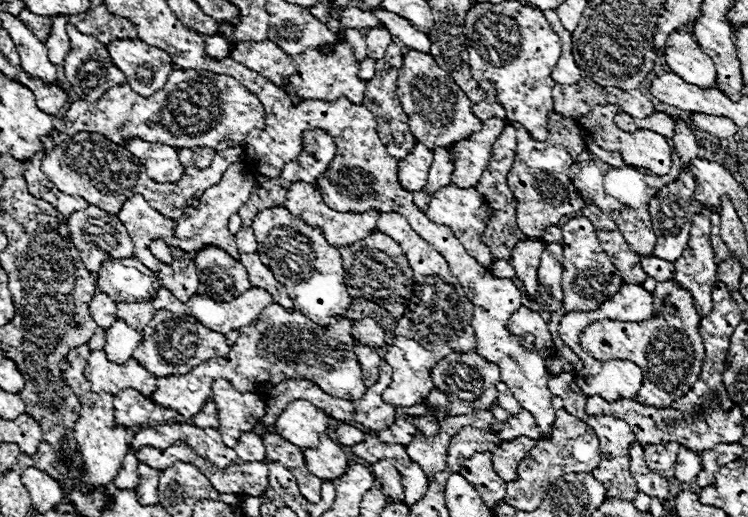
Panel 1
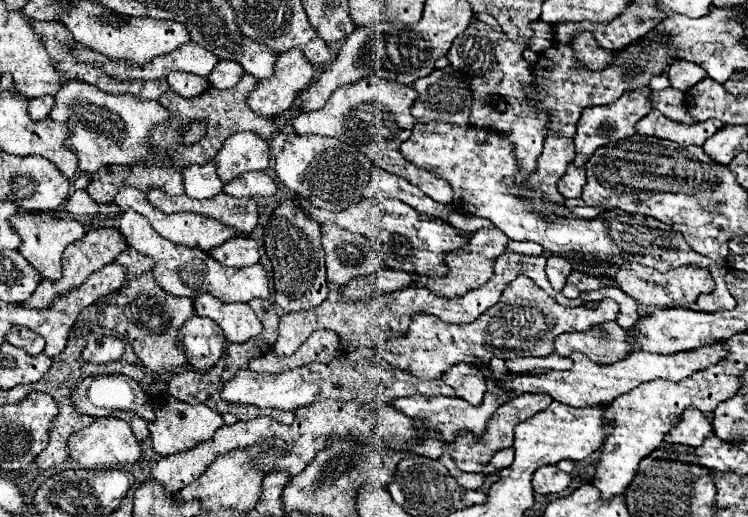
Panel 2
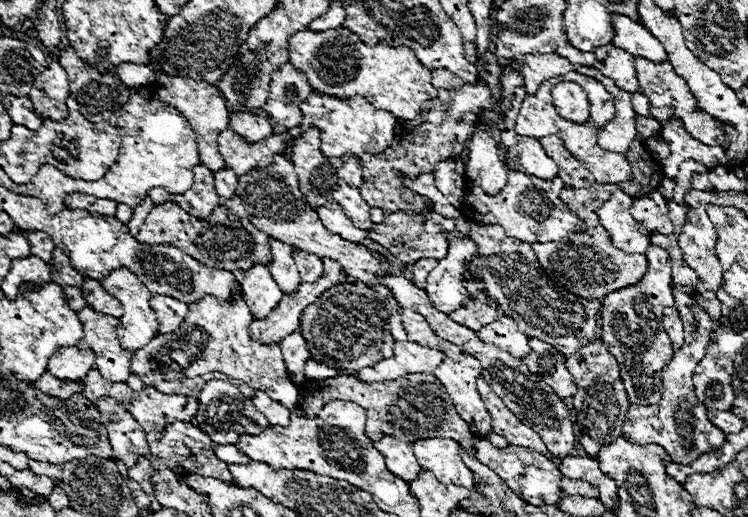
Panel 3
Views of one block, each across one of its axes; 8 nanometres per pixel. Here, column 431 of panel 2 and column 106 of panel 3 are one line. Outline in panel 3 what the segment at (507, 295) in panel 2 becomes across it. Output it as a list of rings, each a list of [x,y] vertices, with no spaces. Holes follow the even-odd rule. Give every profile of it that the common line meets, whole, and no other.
[[[88,306],[78,312],[78,318],[84,326],[84,336],[80,338],[76,348],[92,350],[96,354],[96,366],[104,378],[112,382],[126,382],[126,378],[132,374],[132,354],[122,350],[116,336],[118,318],[106,316]]]

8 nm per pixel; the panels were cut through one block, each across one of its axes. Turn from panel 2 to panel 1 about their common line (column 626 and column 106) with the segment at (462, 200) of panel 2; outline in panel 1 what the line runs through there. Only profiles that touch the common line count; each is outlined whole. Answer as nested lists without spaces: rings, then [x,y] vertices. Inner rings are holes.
[[[88,206],[68,218],[68,230],[72,244],[80,250],[80,260],[86,270],[98,272],[102,262],[108,258],[130,258],[132,256],[132,240],[124,228],[124,224],[118,220],[118,216],[110,216],[104,210],[96,206]]]

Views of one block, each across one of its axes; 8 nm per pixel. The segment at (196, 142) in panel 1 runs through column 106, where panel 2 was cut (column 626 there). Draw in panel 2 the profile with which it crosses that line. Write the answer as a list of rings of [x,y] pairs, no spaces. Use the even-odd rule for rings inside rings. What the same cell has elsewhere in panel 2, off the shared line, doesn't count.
[[[648,86],[640,88],[640,90],[630,90],[626,94],[622,94],[614,104],[604,104],[604,106],[592,106],[592,108],[586,108],[580,116],[580,122],[578,122],[578,132],[576,132],[576,138],[574,138],[574,144],[576,144],[576,158],[574,158],[574,164],[576,166],[584,166],[588,162],[588,158],[600,148],[600,146],[606,146],[608,142],[616,142],[616,140],[622,140],[622,138],[628,138],[634,134],[634,124],[640,122],[640,118],[644,118],[646,114],[650,114],[650,110],[654,108],[650,104],[650,96],[652,96],[652,90]]]

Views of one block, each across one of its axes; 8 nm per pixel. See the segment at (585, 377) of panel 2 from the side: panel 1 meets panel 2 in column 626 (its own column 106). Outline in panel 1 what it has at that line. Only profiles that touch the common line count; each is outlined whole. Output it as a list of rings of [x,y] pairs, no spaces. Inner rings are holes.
[[[96,350],[88,356],[84,376],[90,380],[96,394],[118,394],[126,388],[140,390],[140,394],[152,396],[156,390],[156,376],[142,368],[134,358],[126,364],[114,364],[106,358],[104,350]]]

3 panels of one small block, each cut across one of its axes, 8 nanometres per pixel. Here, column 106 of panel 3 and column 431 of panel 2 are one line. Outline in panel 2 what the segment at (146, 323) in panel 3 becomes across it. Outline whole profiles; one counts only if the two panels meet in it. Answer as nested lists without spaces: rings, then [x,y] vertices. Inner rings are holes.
[[[492,226],[492,230],[478,230],[466,246],[462,246],[460,250],[450,252],[444,258],[448,270],[446,270],[446,274],[442,278],[430,278],[430,276],[412,274],[414,282],[410,286],[412,288],[428,288],[434,294],[440,294],[442,298],[458,298],[458,296],[464,296],[468,290],[472,290],[476,286],[482,286],[482,284],[488,282],[488,278],[492,278],[492,262],[500,254],[506,254],[506,250],[508,250],[508,236],[504,232],[500,232],[494,226]]]

